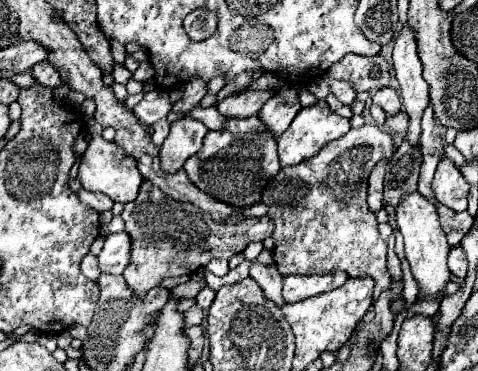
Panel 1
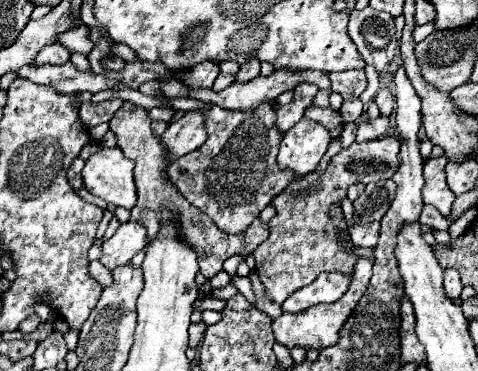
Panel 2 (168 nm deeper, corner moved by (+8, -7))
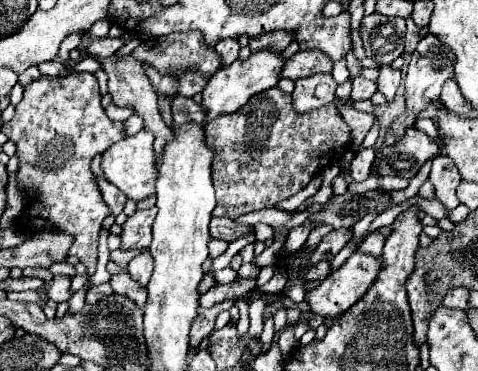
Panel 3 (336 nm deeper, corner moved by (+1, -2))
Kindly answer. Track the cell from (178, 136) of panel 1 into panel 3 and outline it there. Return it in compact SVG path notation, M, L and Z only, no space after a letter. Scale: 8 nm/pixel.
M269 48L265 50L259 50L259 52L253 52L247 60L235 60L231 66L227 68L219 68L207 88L203 90L203 106L209 110L207 112L207 122L211 122L211 118L217 118L219 114L231 114L239 108L245 106L245 102L253 96L253 94L259 94L263 90L269 90L273 86L277 86L279 82L279 74L285 66L285 58L281 56L281 52L273 52Z

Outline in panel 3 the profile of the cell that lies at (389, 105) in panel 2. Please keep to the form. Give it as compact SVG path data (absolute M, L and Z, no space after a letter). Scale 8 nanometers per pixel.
M391 64L387 66L381 66L379 68L379 78L377 78L377 86L379 86L379 92L387 98L387 102L393 100L397 88L399 88L399 82L401 82L401 70L397 68L391 68Z

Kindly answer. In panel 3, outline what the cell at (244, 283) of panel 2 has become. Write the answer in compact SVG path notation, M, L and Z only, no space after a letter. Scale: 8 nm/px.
M269 317L263 321L263 332L260 341L263 345L262 352L267 353L270 349L274 337L273 317Z

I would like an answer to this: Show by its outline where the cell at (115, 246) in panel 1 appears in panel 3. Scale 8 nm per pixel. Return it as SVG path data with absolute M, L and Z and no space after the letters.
M149 208L149 210L137 210L131 218L127 218L121 232L121 240L123 240L121 250L133 250L133 248L143 250L151 246L151 226L155 216L157 210Z

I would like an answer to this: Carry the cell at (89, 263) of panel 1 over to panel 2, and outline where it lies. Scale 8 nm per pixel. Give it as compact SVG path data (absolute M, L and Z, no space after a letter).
M90 261L90 265L88 265L88 273L90 273L90 277L94 277L102 287L106 287L108 283L112 283L110 271L108 271L104 265L100 265L98 261Z

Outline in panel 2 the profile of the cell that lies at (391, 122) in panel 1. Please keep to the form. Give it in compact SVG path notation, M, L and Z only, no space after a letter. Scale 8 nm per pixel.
M378 117L374 121L366 121L358 125L356 131L356 141L368 141L368 139L378 139L382 135L386 135L386 131L390 129L390 117Z

